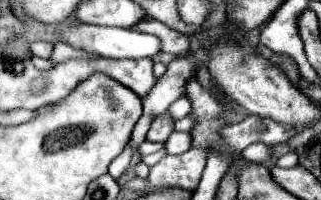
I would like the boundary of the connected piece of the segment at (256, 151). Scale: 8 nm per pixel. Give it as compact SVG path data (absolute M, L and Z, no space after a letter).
M253 143L249 147L245 147L241 151L241 157L247 161L255 161L255 163L263 163L271 157L271 147L265 143Z

